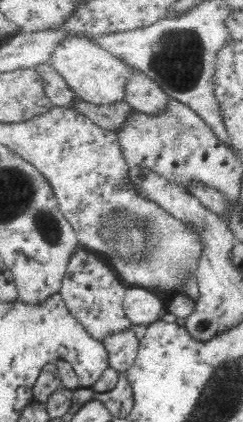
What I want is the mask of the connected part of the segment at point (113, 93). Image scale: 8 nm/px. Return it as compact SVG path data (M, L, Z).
M67 38L64 39L50 57L53 69L65 78L69 89L73 91L79 99L92 105L115 105L125 103L125 88L129 78L132 76L132 68L122 59L111 55L99 44L93 43L87 38Z

